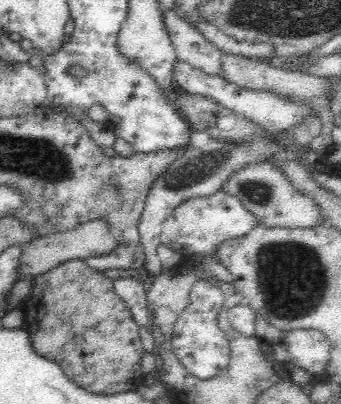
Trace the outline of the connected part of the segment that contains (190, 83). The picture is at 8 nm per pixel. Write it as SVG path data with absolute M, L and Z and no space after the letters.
M176 60L174 62L174 70L172 70L175 91L181 93L190 93L205 96L220 103L224 108L228 108L233 113L244 115L252 122L259 124L272 135L276 135L280 131L289 132L298 122L302 122L306 116L315 115L312 109L308 109L302 103L292 103L288 99L282 99L280 95L272 91L254 91L244 89L237 84L229 83L224 77L210 76L200 69L194 68L191 64Z

